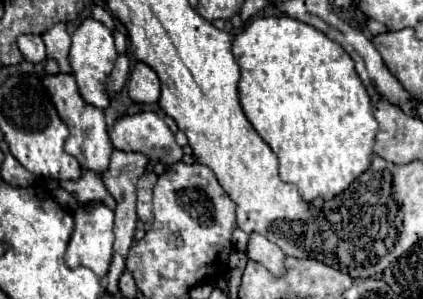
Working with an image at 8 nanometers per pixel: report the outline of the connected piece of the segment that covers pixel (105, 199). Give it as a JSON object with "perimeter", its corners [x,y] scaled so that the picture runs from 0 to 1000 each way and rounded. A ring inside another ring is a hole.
{"perimeter":[[[203,569],[184,602],[175,609],[161,609],[161,635],[170,656],[180,656],[180,669],[189,682],[208,682],[208,676],[236,676],[255,696],[274,696],[274,676],[270,662],[260,656],[260,642],[251,635],[241,595],[217,575],[217,569]]]}

